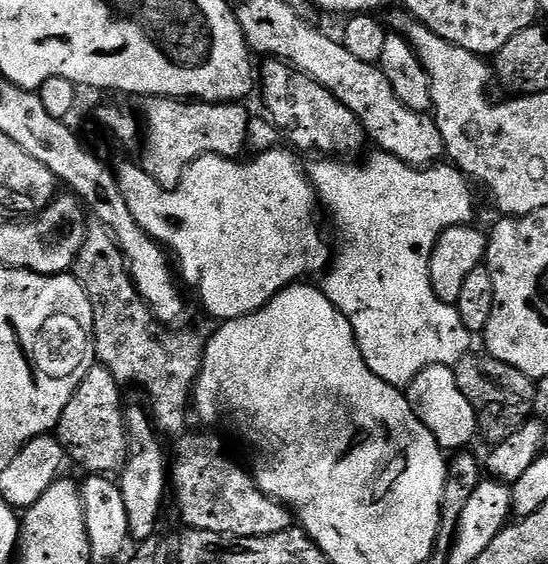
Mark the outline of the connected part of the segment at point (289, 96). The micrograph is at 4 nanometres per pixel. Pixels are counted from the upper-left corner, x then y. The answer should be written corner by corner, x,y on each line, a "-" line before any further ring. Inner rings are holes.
269,57
262,63
265,64
259,67
259,91
261,87
261,95
269,106
268,114
275,120
278,132
284,138
286,135
298,152
322,151
320,154
325,157
337,157
342,153
356,156
353,154
367,143
365,129
361,120
347,109
347,105
343,105
343,101
339,101
339,97
283,59

